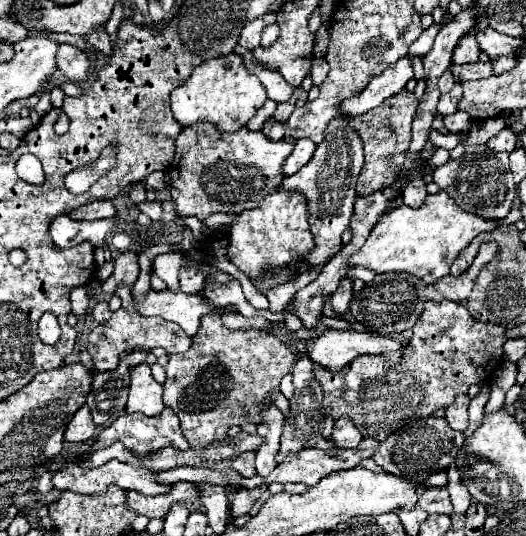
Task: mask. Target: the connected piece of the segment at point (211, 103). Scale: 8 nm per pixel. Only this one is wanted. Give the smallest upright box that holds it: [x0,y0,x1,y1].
[170,54,268,132]

